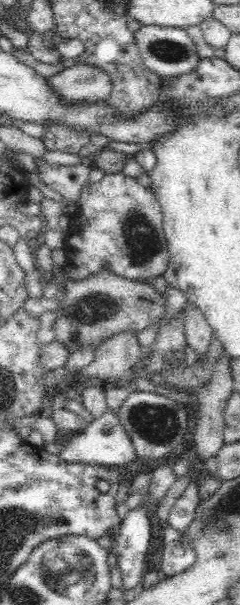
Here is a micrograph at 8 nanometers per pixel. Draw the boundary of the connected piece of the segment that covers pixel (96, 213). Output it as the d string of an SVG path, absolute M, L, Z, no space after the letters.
M123 172L104 174L96 183L86 181L78 197L80 211L73 215L68 229L65 251L65 264L69 279L80 281L92 273L109 267L114 275L130 280L142 280L163 275L170 259L168 242L163 230L163 213L155 193L140 185L136 178L125 175Z

